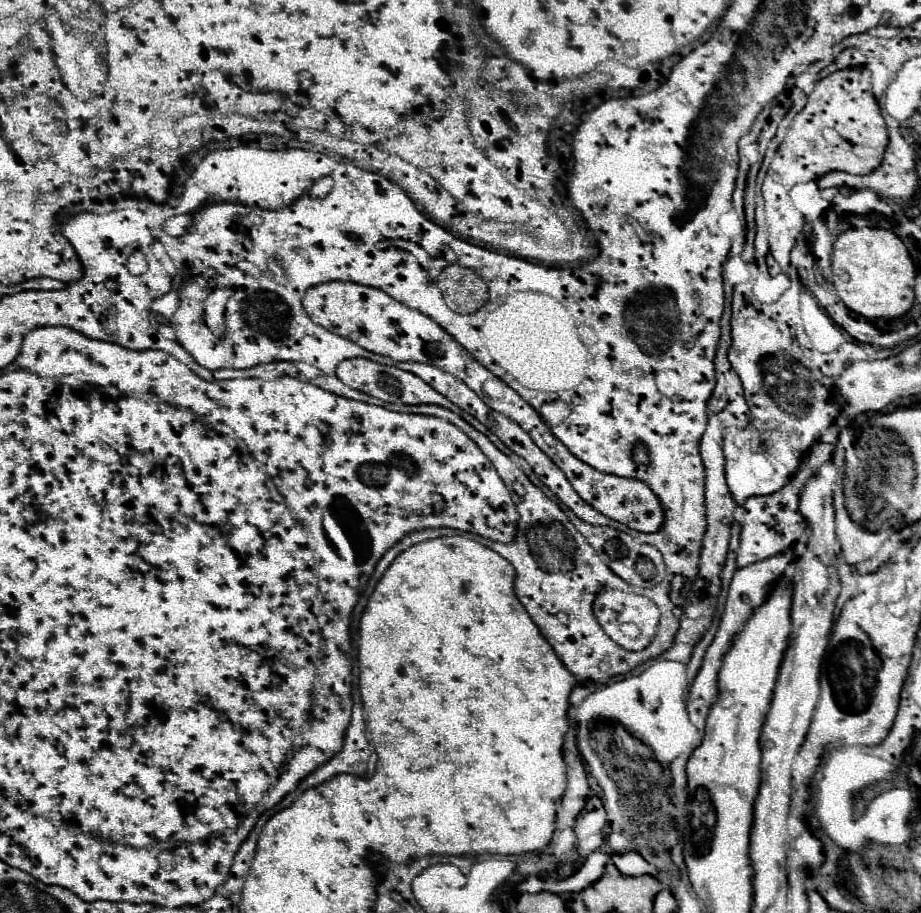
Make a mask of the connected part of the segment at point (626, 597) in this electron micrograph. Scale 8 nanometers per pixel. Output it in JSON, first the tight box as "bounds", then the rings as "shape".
{"bounds":[592,587,660,651],"shape":[[[602,587],[596,591],[594,601],[592,601],[592,611],[602,629],[620,645],[632,651],[642,651],[646,649],[652,639],[656,637],[658,623],[660,623],[660,611],[652,599],[638,595],[638,593],[626,593],[620,589],[612,587]]]}

